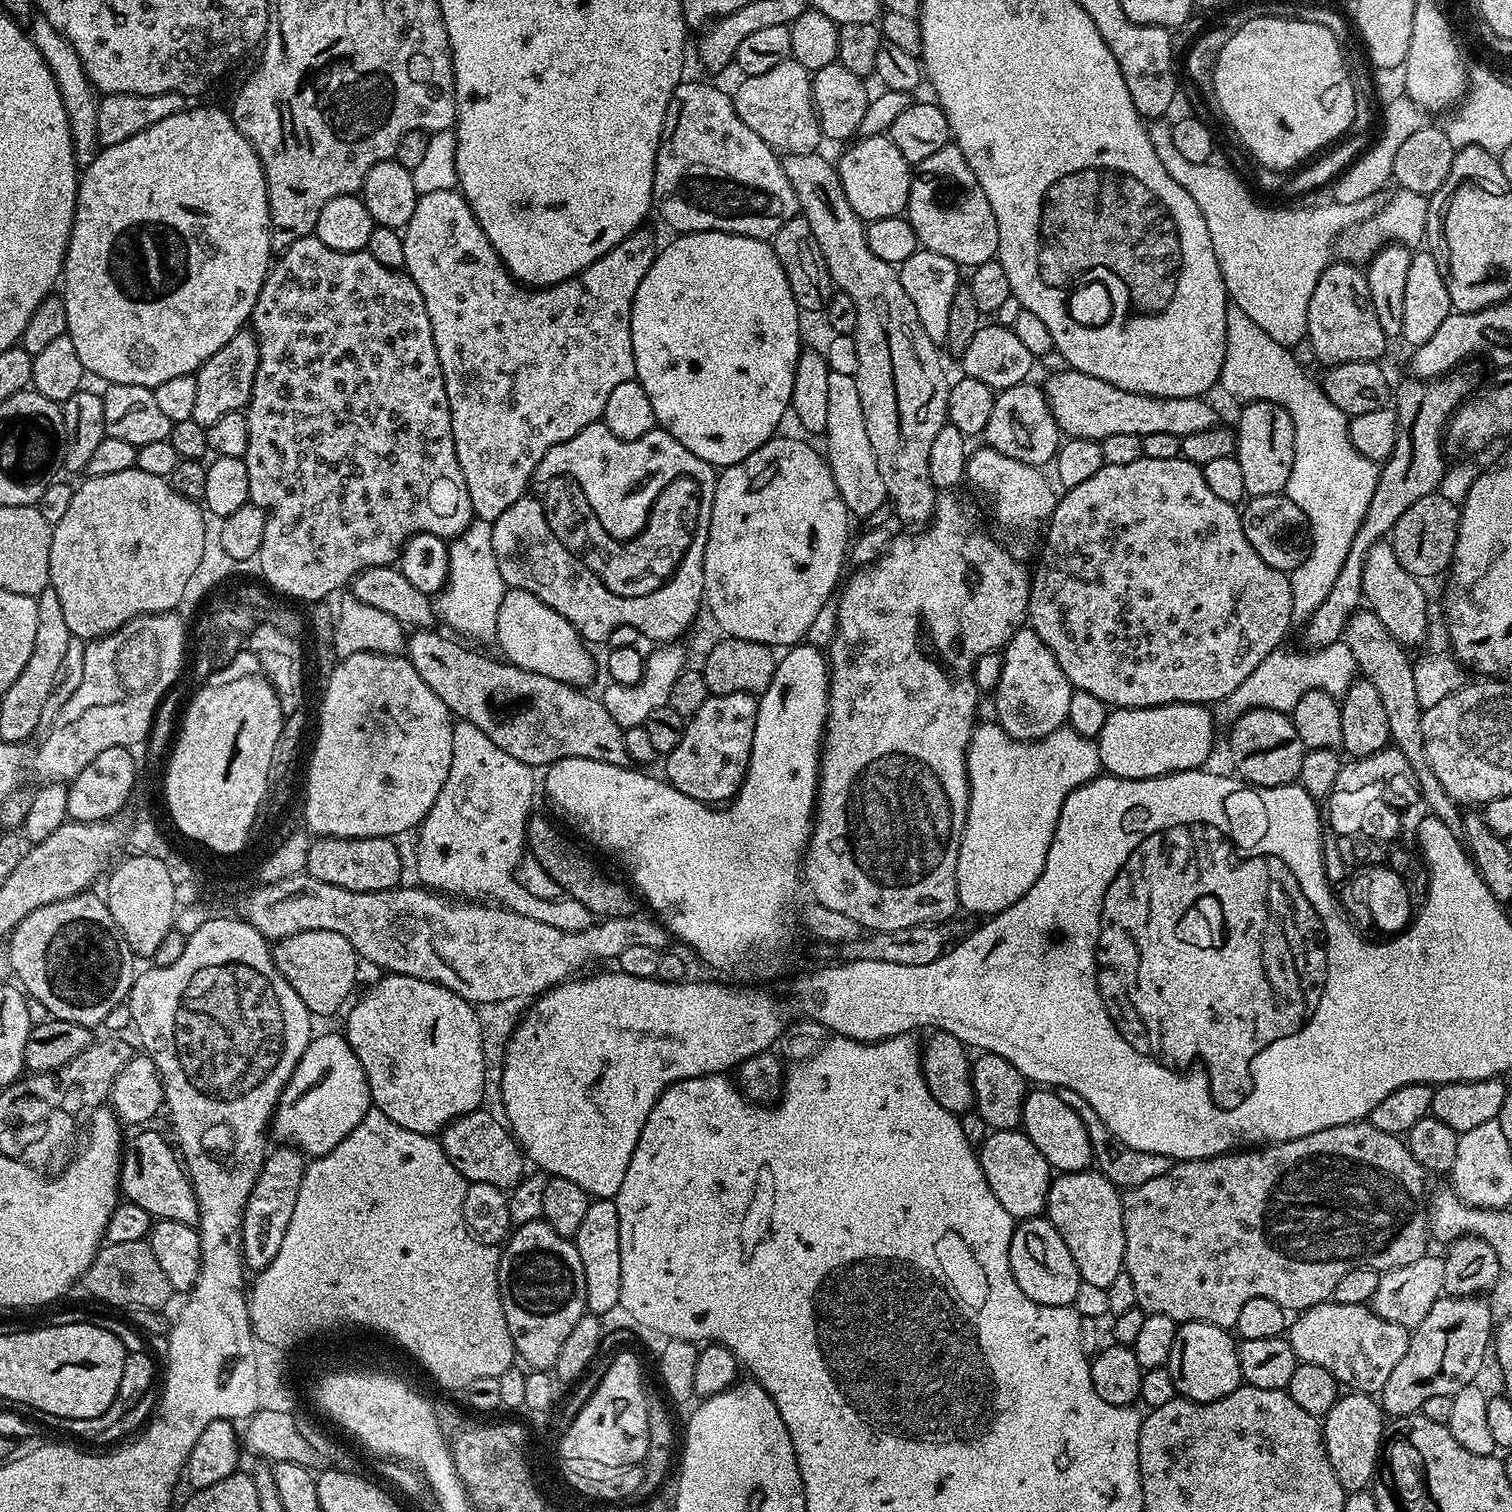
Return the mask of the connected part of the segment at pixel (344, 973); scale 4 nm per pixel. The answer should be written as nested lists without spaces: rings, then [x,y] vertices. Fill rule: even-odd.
[[[334,930],[298,932],[275,941],[271,954],[276,969],[284,975],[286,982],[290,982],[290,986],[294,986],[298,998],[302,998],[313,1017],[332,1016],[349,1003],[348,995],[356,984],[358,957],[354,946],[350,946],[342,934],[334,934]]]

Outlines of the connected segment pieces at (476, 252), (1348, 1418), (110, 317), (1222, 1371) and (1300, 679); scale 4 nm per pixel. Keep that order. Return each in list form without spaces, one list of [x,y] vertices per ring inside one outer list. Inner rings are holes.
[[[456,188],[434,190],[423,193],[417,199],[414,214],[407,226],[402,229],[404,268],[406,274],[414,281],[422,294],[426,314],[430,314],[434,346],[438,350],[438,362],[442,366],[442,378],[446,386],[448,405],[452,411],[450,430],[454,434],[458,462],[462,466],[462,478],[466,478],[466,490],[470,494],[475,519],[491,522],[497,520],[502,514],[506,514],[506,510],[510,510],[510,506],[514,506],[514,502],[518,502],[520,495],[528,489],[538,462],[542,462],[542,458],[546,458],[550,449],[574,438],[574,434],[578,434],[578,430],[586,430],[586,426],[597,423],[603,417],[606,402],[614,391],[614,386],[635,377],[634,350],[630,338],[630,314],[634,306],[634,294],[638,294],[638,286],[642,282],[642,278],[646,278],[658,251],[658,243],[656,244],[655,238],[644,231],[637,230],[626,238],[622,238],[622,242],[618,242],[618,246],[614,246],[614,250],[602,254],[602,258],[598,258],[590,266],[583,268],[576,276],[563,280],[560,284],[549,284],[547,288],[537,288],[525,286],[519,280],[514,279],[508,267],[501,262],[490,238],[486,238],[486,234],[480,223],[477,222],[476,215],[472,213],[472,207],[468,204],[468,199],[465,198],[463,192]]]
[[[1355,1390],[1341,1395],[1332,1409],[1322,1417],[1324,1449],[1345,1493],[1363,1492],[1373,1483],[1385,1443],[1385,1423],[1386,1416],[1379,1403],[1369,1393]]]
[[[189,107],[178,114],[170,114],[170,118],[162,118],[162,122],[154,122],[146,130],[134,134],[134,138],[126,138],[126,142],[118,142],[109,148],[101,147],[100,153],[88,164],[88,169],[81,171],[78,176],[76,186],[76,209],[74,210],[74,222],[72,223],[72,233],[68,239],[68,253],[64,255],[64,271],[62,273],[62,299],[66,306],[66,322],[68,323],[67,336],[74,342],[74,350],[78,350],[78,359],[82,361],[85,373],[101,376],[108,384],[133,384],[134,386],[146,386],[147,388],[157,388],[162,382],[167,382],[170,378],[178,378],[178,374],[193,375],[197,368],[200,368],[210,357],[234,334],[238,334],[251,321],[252,311],[258,302],[258,294],[264,285],[264,279],[268,277],[268,270],[274,260],[274,249],[272,247],[272,223],[270,222],[270,202],[268,201],[268,183],[264,177],[264,167],[258,158],[258,154],[252,148],[252,143],[238,130],[238,126],[233,122],[231,115],[220,108],[192,108]]]
[[[1193,1320],[1181,1323],[1176,1329],[1174,1346],[1166,1365],[1170,1378],[1174,1378],[1177,1393],[1193,1400],[1195,1404],[1209,1404],[1226,1398],[1226,1394],[1241,1387],[1237,1347],[1233,1333],[1227,1328]]]
[[[1342,642],[1316,646],[1313,652],[1271,652],[1256,667],[1254,674],[1234,690],[1222,702],[1222,708],[1229,718],[1244,715],[1249,708],[1273,708],[1275,712],[1291,713],[1298,705],[1299,699],[1307,692],[1323,690],[1337,698],[1343,697],[1353,680],[1357,679],[1358,669],[1354,662],[1354,654]]]

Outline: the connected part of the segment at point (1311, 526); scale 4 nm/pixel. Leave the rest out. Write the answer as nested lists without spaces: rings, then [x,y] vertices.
[[[1229,307],[1226,314],[1226,354],[1220,371],[1219,387],[1224,387],[1232,396],[1244,396],[1245,401],[1274,402],[1286,409],[1294,422],[1294,466],[1290,470],[1286,495],[1299,508],[1310,533],[1308,555],[1288,576],[1292,587],[1292,618],[1296,622],[1307,622],[1314,610],[1326,602],[1326,594],[1330,594],[1334,578],[1338,578],[1338,570],[1342,570],[1342,562],[1346,562],[1346,554],[1350,552],[1350,542],[1354,542],[1354,534],[1358,534],[1358,526],[1362,526],[1366,518],[1370,498],[1374,498],[1380,477],[1377,461],[1366,459],[1348,437],[1350,417],[1338,410],[1338,406],[1326,398],[1323,387],[1317,381],[1315,384],[1307,374],[1304,366],[1294,362],[1285,345],[1274,342],[1274,338],[1270,338],[1262,326],[1254,326],[1254,322],[1250,322],[1250,318],[1246,318],[1240,308]]]

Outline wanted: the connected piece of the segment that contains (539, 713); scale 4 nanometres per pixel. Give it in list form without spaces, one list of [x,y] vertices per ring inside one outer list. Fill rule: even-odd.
[[[432,628],[413,631],[406,640],[406,656],[412,661],[414,670],[418,670],[422,682],[426,682],[426,686],[430,686],[430,690],[442,698],[457,721],[465,720],[478,726],[478,730],[482,730],[482,734],[486,734],[494,746],[506,750],[510,758],[518,758],[518,762],[536,770],[557,764],[562,758],[594,758],[594,762],[629,767],[624,729],[618,726],[618,722],[614,722],[614,718],[610,718],[610,710],[606,710],[603,699],[596,697],[595,700],[584,693],[587,691],[563,684],[554,678],[546,678],[546,674],[534,674],[499,659],[491,660],[480,652],[471,652],[466,645],[459,644],[464,642],[451,635],[442,636],[436,631]]]

